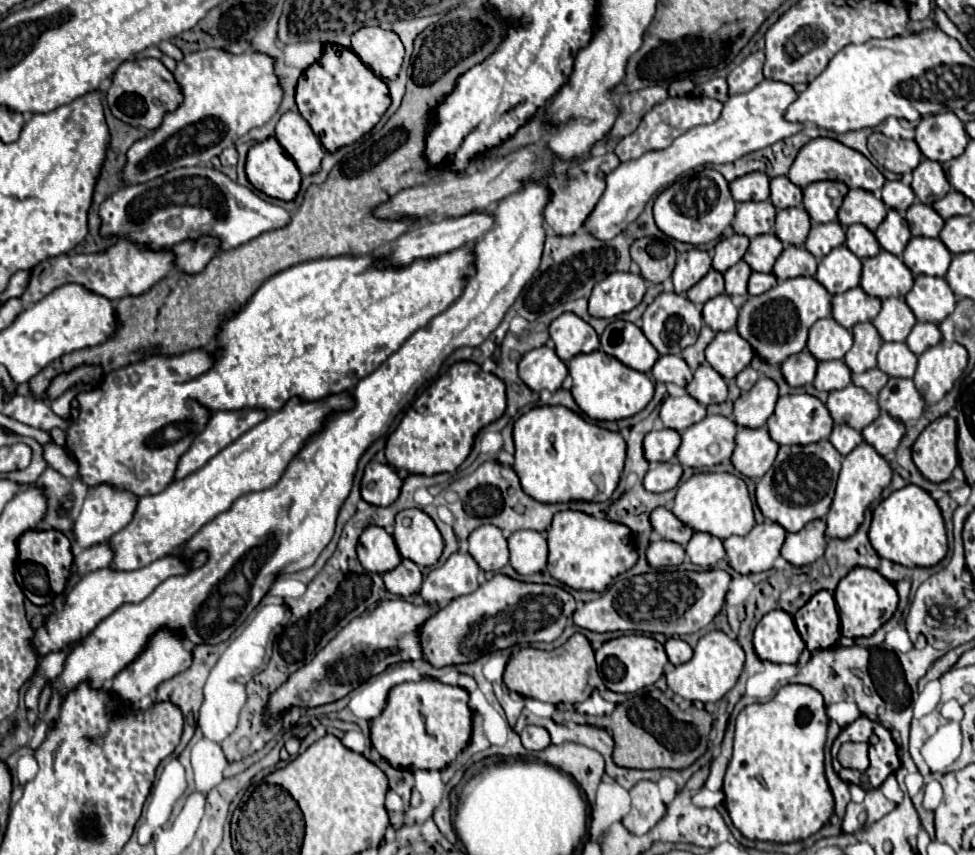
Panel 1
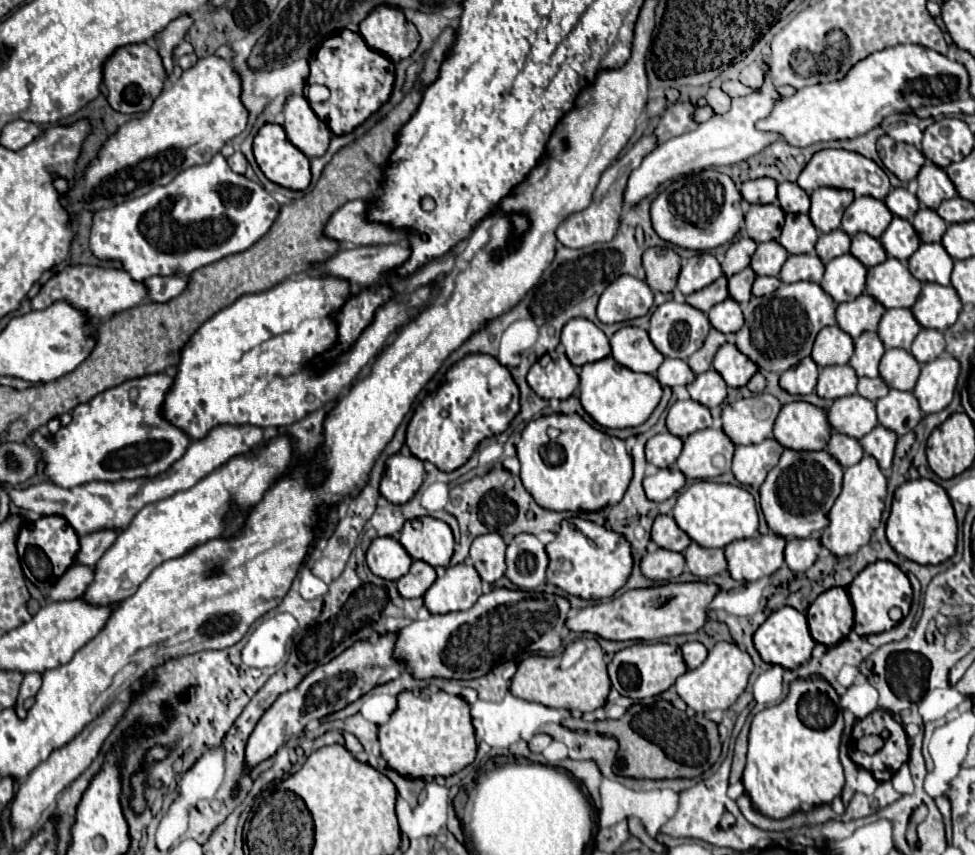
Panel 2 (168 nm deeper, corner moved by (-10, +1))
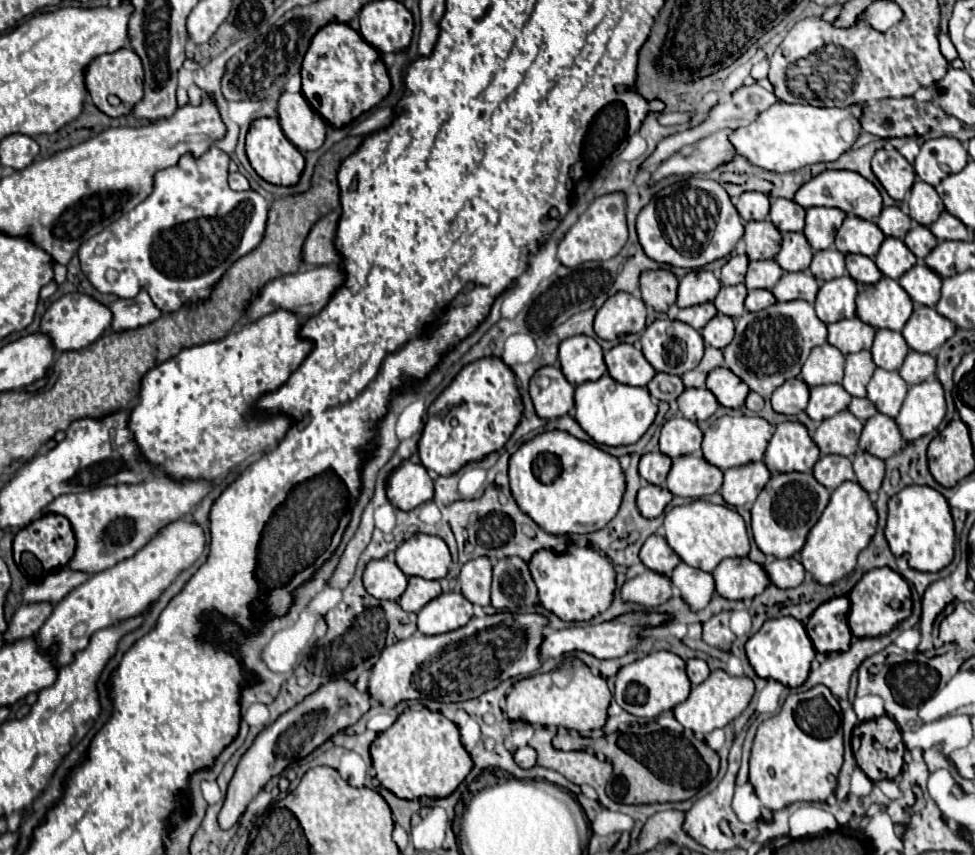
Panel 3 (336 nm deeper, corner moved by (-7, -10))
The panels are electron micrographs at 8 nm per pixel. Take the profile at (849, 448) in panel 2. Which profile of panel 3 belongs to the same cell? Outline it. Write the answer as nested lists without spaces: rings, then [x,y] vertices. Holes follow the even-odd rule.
[[[821,456],[813,466],[813,476],[829,492],[833,492],[843,482],[855,480],[851,460],[845,456]]]

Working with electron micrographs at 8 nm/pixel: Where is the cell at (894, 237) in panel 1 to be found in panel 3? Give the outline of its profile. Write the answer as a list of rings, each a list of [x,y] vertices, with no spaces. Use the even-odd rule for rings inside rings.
[[[885,238],[885,242],[881,244],[875,256],[875,264],[881,270],[881,274],[893,280],[903,276],[909,268],[913,268],[915,262],[917,258],[899,238]]]

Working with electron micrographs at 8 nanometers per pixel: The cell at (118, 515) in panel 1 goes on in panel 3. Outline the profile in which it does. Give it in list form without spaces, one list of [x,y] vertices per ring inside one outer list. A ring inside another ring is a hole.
[[[63,568],[51,576],[45,576],[39,584],[27,584],[21,590],[21,600],[25,604],[37,604],[37,602],[57,604],[85,580],[87,576],[83,576],[83,572],[71,572],[69,568]]]

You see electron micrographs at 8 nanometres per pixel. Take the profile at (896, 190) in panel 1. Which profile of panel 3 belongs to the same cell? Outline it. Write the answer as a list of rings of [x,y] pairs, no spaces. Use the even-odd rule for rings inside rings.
[[[891,206],[891,208],[881,210],[877,226],[881,228],[881,232],[885,236],[893,236],[893,238],[903,240],[903,236],[911,230],[911,218],[901,208]]]

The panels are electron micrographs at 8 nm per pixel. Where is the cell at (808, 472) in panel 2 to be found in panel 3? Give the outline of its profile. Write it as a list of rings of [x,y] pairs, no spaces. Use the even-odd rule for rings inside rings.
[[[811,472],[771,476],[771,480],[761,490],[751,508],[751,532],[759,550],[765,556],[775,556],[775,558],[791,558],[793,554],[797,554],[805,544],[807,532],[815,526],[815,522],[823,514],[829,496],[831,492],[827,492],[827,488],[823,488],[813,478]],[[795,506],[799,506],[799,510],[793,510]]]

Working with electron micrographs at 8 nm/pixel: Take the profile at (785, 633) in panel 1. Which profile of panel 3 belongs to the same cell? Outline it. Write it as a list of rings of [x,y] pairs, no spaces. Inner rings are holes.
[[[791,616],[767,620],[759,632],[755,632],[747,640],[747,658],[759,678],[777,680],[789,688],[799,688],[811,670],[811,662],[815,658],[815,646],[809,640],[803,624]]]

